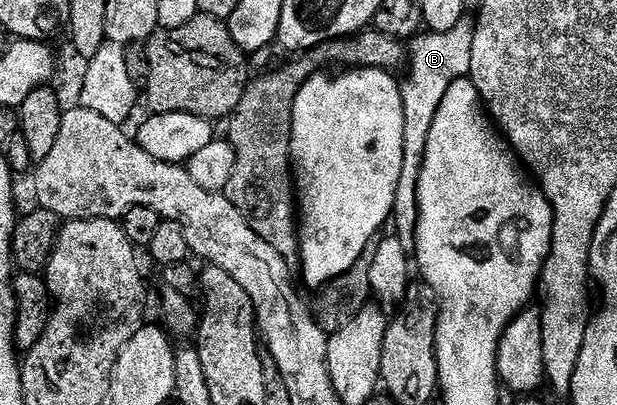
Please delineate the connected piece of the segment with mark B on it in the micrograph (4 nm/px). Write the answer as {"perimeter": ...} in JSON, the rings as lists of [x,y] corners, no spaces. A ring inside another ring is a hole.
{"perimeter":[[[466,16],[446,33],[434,33],[432,31],[421,33],[411,39],[408,46],[408,74],[407,80],[401,83],[400,95],[403,100],[403,168],[402,177],[398,182],[398,191],[395,192],[394,208],[392,209],[392,225],[394,224],[394,234],[402,242],[406,251],[413,251],[416,247],[417,217],[420,214],[420,203],[417,196],[417,184],[420,183],[421,168],[424,166],[426,140],[429,130],[433,126],[434,116],[437,115],[438,105],[442,102],[446,89],[450,84],[460,78],[469,75],[471,53],[473,51],[475,19]]]}

